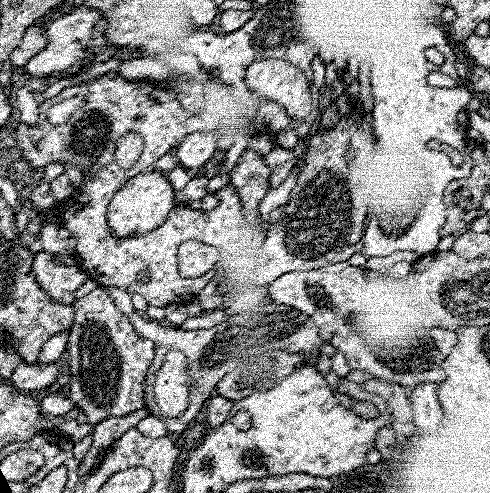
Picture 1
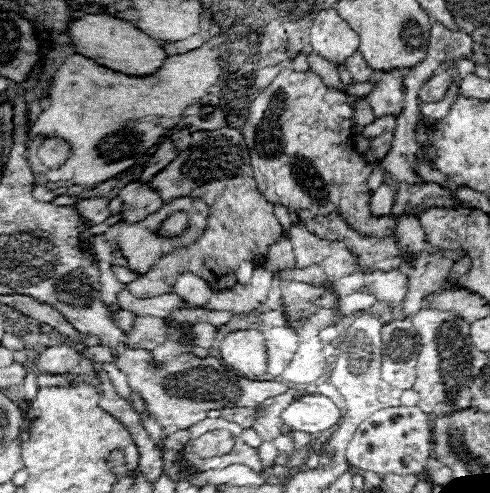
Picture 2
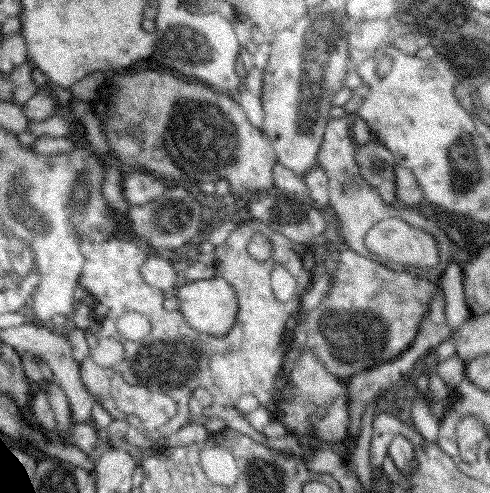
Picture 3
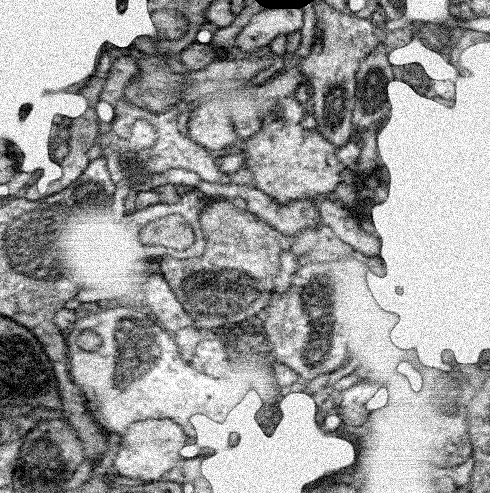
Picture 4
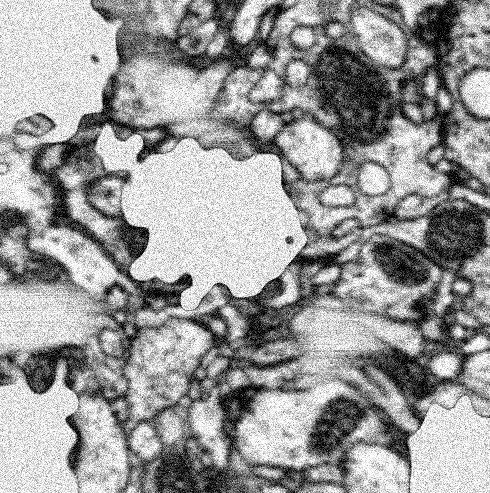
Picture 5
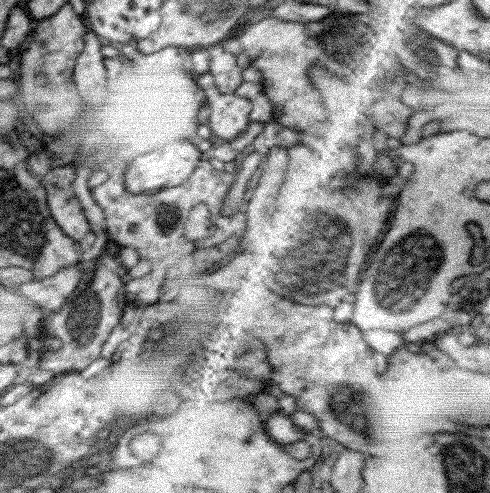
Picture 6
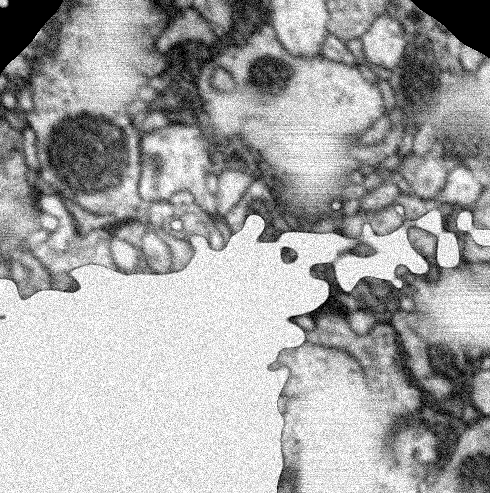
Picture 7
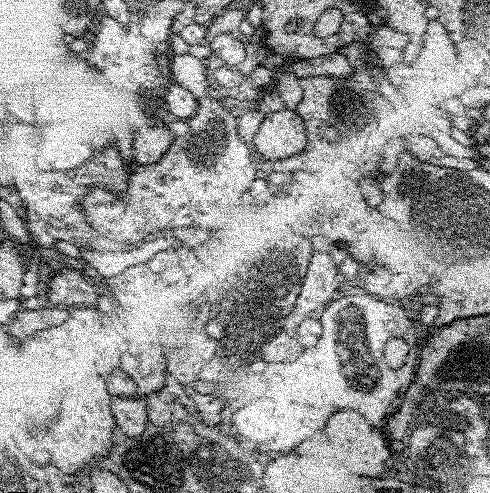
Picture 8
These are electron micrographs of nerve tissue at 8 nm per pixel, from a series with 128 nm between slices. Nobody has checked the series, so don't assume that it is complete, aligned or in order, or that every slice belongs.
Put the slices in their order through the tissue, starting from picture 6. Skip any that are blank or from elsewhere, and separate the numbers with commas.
6, 1, 3, 5, 7, 8, 4, 2

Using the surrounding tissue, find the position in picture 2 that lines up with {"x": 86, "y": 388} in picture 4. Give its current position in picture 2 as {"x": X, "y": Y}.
{"x": 45, "y": 106}

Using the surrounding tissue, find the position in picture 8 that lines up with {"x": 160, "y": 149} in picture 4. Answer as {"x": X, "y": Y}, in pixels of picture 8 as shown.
{"x": 323, "y": 150}

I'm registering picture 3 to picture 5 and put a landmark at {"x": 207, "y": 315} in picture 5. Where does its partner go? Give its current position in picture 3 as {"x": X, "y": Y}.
{"x": 286, "y": 155}

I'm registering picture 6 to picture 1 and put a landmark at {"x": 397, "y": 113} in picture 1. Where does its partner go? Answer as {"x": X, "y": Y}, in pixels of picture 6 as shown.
{"x": 442, "y": 186}

